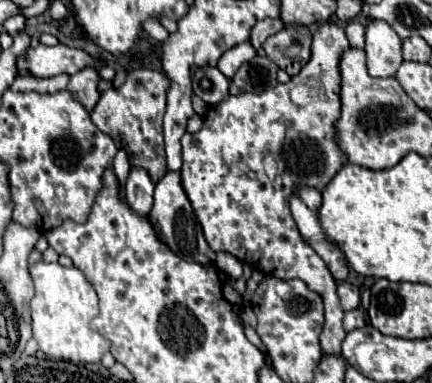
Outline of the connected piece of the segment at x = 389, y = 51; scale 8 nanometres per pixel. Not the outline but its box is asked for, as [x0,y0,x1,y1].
[366,20,402,78]

